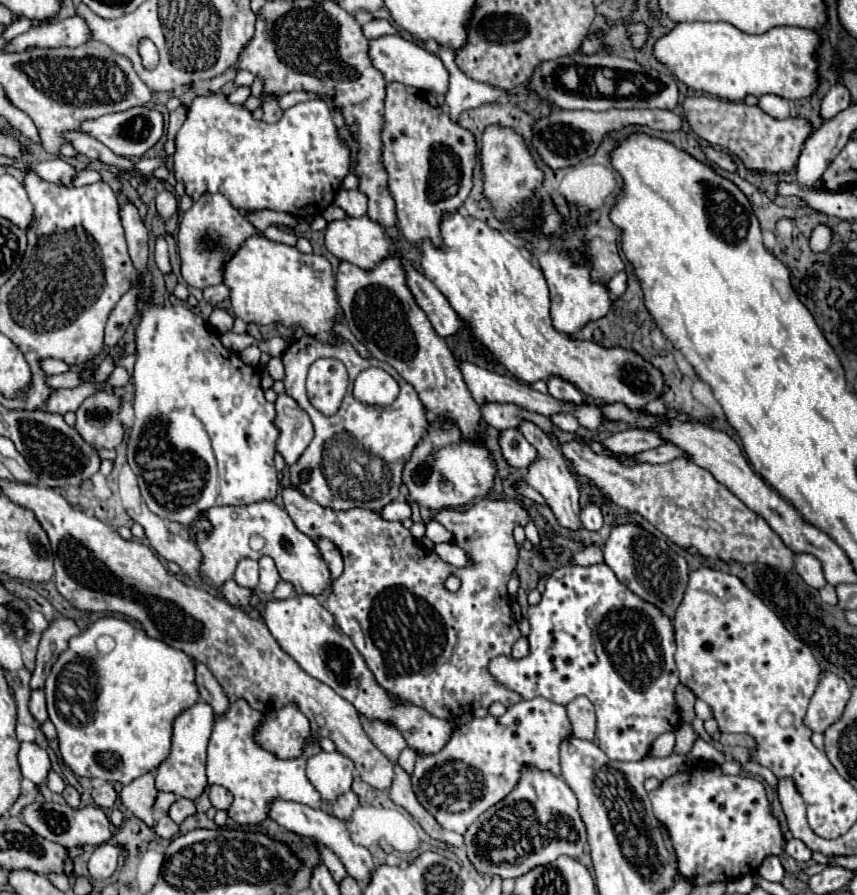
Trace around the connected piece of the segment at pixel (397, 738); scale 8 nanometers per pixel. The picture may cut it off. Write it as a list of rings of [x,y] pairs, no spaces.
[[[360,715],[362,719],[362,727],[366,731],[366,735],[370,737],[370,741],[390,759],[396,763],[400,751],[406,747],[406,739],[400,733],[400,729],[396,725],[386,725],[384,721],[374,721],[368,719],[364,715]]]

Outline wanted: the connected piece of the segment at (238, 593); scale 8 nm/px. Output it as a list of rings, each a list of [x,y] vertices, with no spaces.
[[[228,579],[224,585],[222,585],[222,593],[226,597],[226,601],[234,607],[240,607],[240,609],[246,609],[248,603],[250,603],[250,597],[252,597],[252,589],[246,589],[246,587],[240,587],[234,579]]]

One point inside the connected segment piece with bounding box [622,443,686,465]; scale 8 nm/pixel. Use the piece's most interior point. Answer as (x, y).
(664, 453)

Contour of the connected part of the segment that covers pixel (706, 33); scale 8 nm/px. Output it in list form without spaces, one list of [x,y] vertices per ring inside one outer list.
[[[676,23],[654,43],[654,59],[666,65],[690,89],[716,95],[728,101],[744,101],[746,95],[778,95],[802,99],[814,93],[816,61],[814,51],[820,37],[810,29],[772,27],[762,35],[744,33],[730,23]]]

